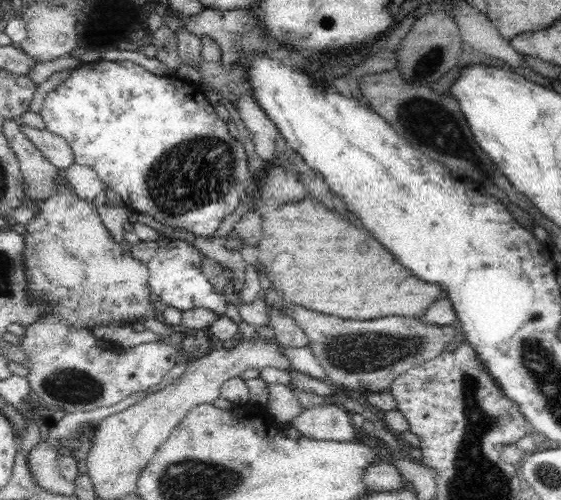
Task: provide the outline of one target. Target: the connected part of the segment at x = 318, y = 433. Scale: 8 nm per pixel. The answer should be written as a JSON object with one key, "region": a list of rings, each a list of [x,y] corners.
{"region":[[[324,404],[302,407],[302,411],[289,424],[309,439],[353,442],[356,435],[350,415],[343,406]]]}

